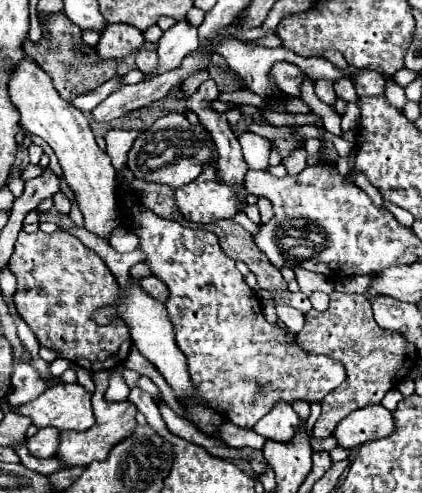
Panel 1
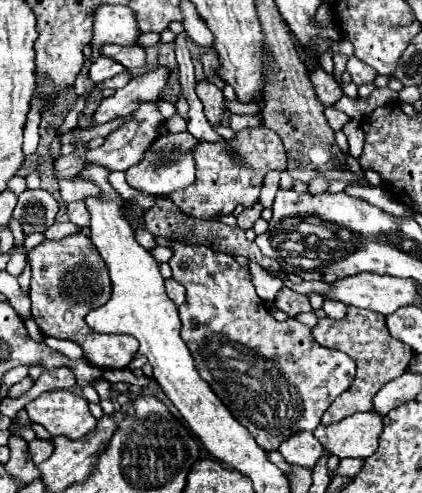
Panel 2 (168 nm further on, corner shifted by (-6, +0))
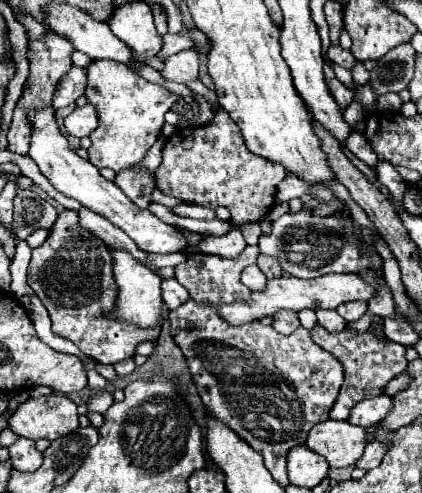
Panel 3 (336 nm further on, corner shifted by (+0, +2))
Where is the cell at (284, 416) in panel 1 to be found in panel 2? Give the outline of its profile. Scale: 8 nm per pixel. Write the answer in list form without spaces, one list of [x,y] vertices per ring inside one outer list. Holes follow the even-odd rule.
[[[299,432],[291,436],[281,444],[279,452],[283,454],[285,462],[289,462],[291,466],[309,468],[309,470],[313,470],[319,458],[325,456],[325,448],[321,446],[319,440],[315,440],[311,432]]]

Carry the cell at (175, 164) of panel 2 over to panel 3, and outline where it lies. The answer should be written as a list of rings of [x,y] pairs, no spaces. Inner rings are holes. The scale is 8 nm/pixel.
[[[125,168],[121,172],[117,172],[115,184],[123,190],[123,194],[133,200],[137,206],[147,208],[151,202],[151,194],[157,186],[155,174],[145,170],[135,170],[135,168]]]

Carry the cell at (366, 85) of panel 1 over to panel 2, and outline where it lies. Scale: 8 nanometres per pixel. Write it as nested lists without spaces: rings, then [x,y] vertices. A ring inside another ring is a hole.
[[[355,56],[349,58],[349,62],[347,62],[347,72],[351,74],[351,78],[353,78],[353,82],[355,82],[357,86],[369,84],[369,82],[373,82],[375,76],[377,76],[377,72],[375,72],[369,64],[357,60]]]

